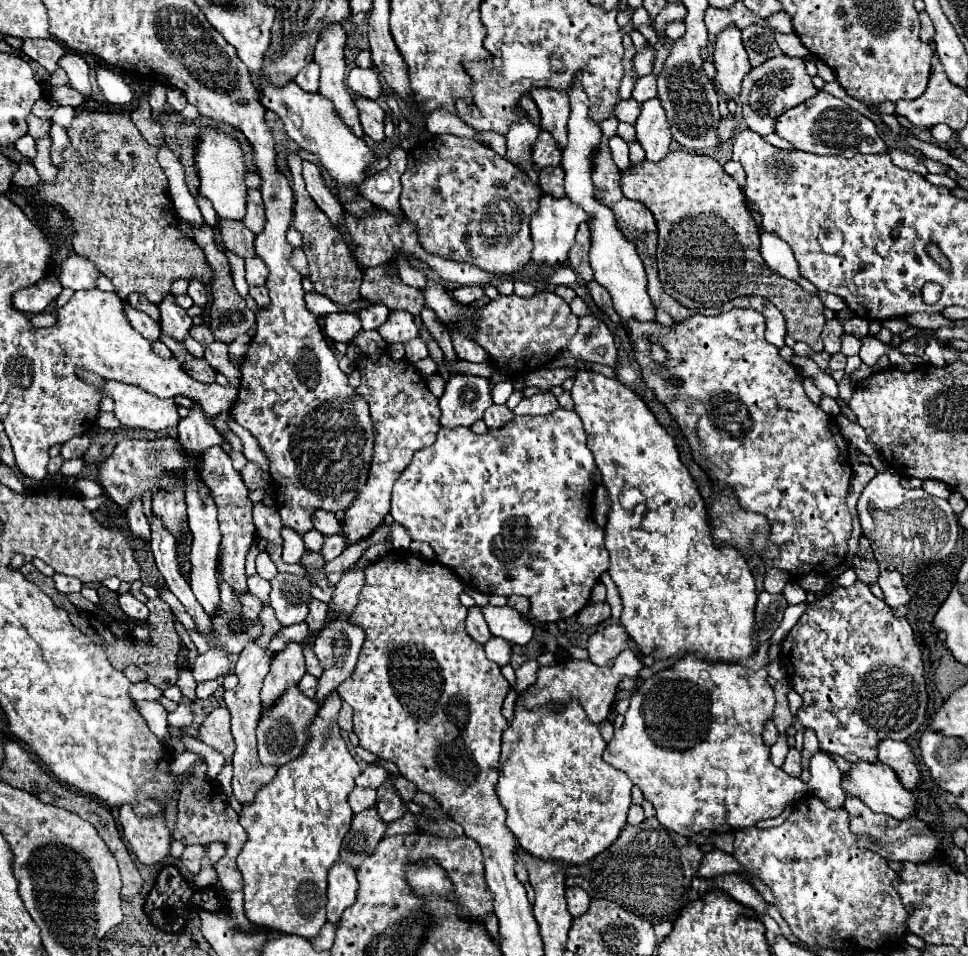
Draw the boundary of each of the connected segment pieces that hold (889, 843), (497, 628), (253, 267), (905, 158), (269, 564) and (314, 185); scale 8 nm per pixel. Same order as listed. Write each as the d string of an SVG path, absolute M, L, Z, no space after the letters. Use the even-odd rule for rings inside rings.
M846 794L844 808L850 814L850 830L860 836L860 846L874 850L876 854L880 854L886 860L928 862L928 858L934 858L936 852L940 850L940 840L934 834L934 830L930 830L930 826L924 824L922 820L918 820L916 816L900 822L888 814L876 814L868 806L864 806L864 802L860 802L860 798L852 798L850 794Z
M486 606L482 608L484 618L490 626L492 636L500 636L504 640L508 640L510 644L528 644L534 636L534 626L532 622L522 616L518 610L512 610L510 606Z
M258 256L246 258L246 282L250 286L264 286L266 278L268 278L268 268L264 266L262 258Z
M890 148L890 158L892 158L892 162L894 164L898 164L900 168L904 168L904 170L916 170L918 174L922 174L922 176L926 176L928 174L928 170L926 170L926 166L922 164L922 160L918 160L916 156L912 156L912 154L908 154L908 152L902 152L902 150L894 150L894 148Z
M266 550L258 554L258 558L256 558L256 570L258 570L258 574L260 574L264 580L268 580L268 582L278 574L276 564L272 562L272 558L270 558L270 554L268 554Z
M304 160L304 180L306 180L306 190L312 196L312 200L318 204L318 208L330 218L332 226L340 232L342 220L344 220L344 206L334 198L332 190L326 186L326 180L320 174L320 168L312 162Z

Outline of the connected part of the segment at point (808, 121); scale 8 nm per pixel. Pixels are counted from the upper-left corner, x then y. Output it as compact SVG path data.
M820 90L814 98L806 100L804 104L784 112L778 118L774 132L780 138L788 140L796 150L814 152L814 154L822 154L822 156L842 154L846 158L852 158L856 154L888 152L888 146L878 136L878 130L868 116L856 112L846 102L834 98L832 94L828 94L824 90Z

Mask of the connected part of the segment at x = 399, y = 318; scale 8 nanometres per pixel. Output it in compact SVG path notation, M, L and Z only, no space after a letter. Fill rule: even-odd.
M404 310L390 312L388 322L384 326L380 326L378 332L388 344L394 344L394 342L404 342L406 344L412 338L418 338L416 320L410 312L404 312Z

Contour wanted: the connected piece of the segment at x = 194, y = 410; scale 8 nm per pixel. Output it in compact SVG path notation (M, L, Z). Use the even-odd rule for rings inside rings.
M192 402L192 406L188 408L188 416L180 418L178 422L178 440L182 444L182 450L194 458L200 452L204 452L210 446L222 444L220 434L216 432L216 428L212 424L208 424L208 414L204 414L204 410L200 410L200 406L196 406L196 402Z

